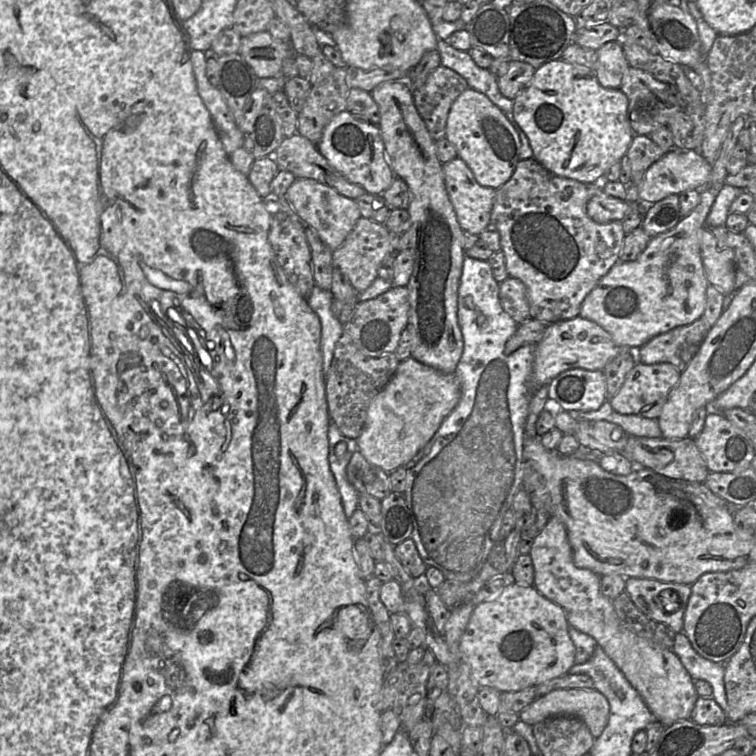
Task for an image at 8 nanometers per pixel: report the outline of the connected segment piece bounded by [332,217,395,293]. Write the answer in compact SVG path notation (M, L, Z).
M361 217L341 246L333 251L332 264L334 268L340 270L349 279L357 293L362 293L379 277L380 265L393 252L395 250L384 224Z

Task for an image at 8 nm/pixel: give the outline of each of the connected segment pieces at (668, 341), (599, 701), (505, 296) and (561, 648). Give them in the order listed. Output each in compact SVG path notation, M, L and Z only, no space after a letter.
M702 316L691 324L655 336L634 352L638 362L670 363L682 372L698 352L710 328Z
M557 689L537 697L520 713L520 720L534 726L556 715L573 715L581 718L592 736L598 738L609 720L607 698L596 689Z
M508 277L500 283L499 298L503 310L517 323L530 319L530 307L525 285L516 278Z
M511 580L498 597L474 606L460 640L460 651L477 686L495 688L501 693L521 691L567 674L575 665L576 654L563 608L545 598L534 586L520 585Z

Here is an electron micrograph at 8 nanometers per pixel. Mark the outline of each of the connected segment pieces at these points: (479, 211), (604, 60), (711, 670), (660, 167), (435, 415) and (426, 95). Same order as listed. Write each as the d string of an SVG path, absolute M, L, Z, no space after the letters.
M459 157L443 163L444 183L463 231L480 235L490 224L496 190L481 186Z
M621 39L604 44L597 53L595 72L599 83L609 89L620 88L623 76L630 66L625 57Z
M683 632L676 633L672 651L679 657L693 680L702 679L711 685L713 690L711 697L727 715L728 704L724 686L725 663L713 662L699 655Z
M673 149L648 168L637 186L637 196L644 204L654 204L672 194L680 195L692 189L701 190L710 182L712 166L699 151Z
M412 356L401 361L387 385L370 403L364 427L356 439L357 450L371 464L391 473L405 465L432 439L443 420L452 412L460 399L460 384L455 375L446 374L422 364Z
M439 65L422 86L412 90L415 107L434 141L445 137L451 105L468 87L461 75Z

